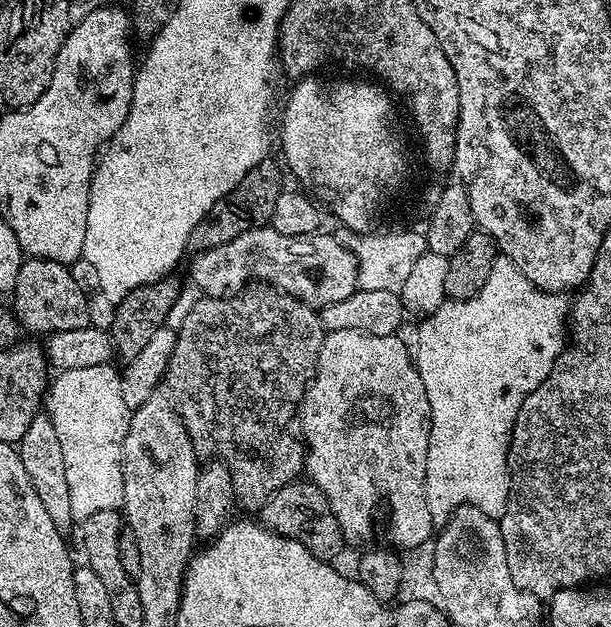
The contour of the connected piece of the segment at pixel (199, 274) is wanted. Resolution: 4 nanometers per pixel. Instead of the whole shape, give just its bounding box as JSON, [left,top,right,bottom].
[190,227,359,307]

